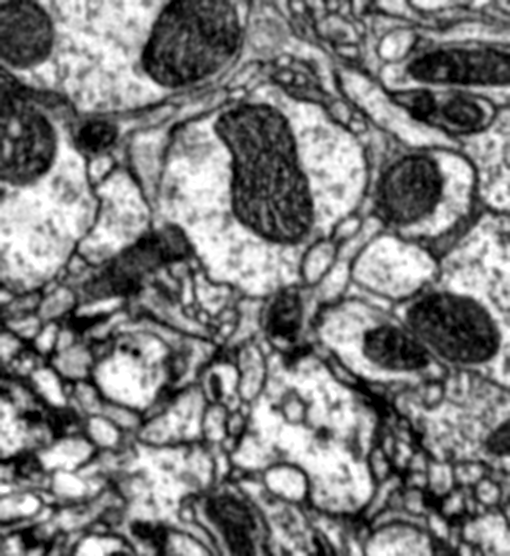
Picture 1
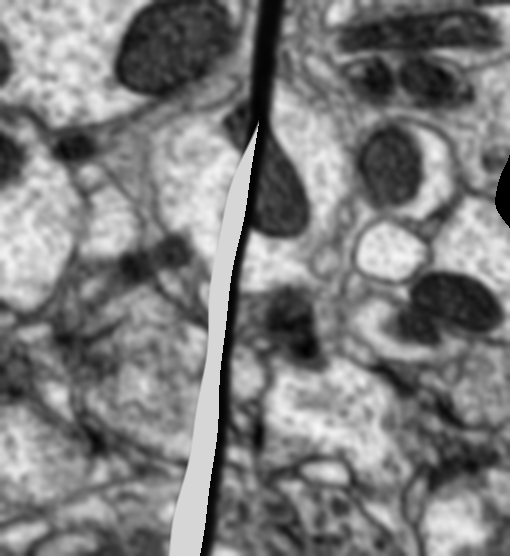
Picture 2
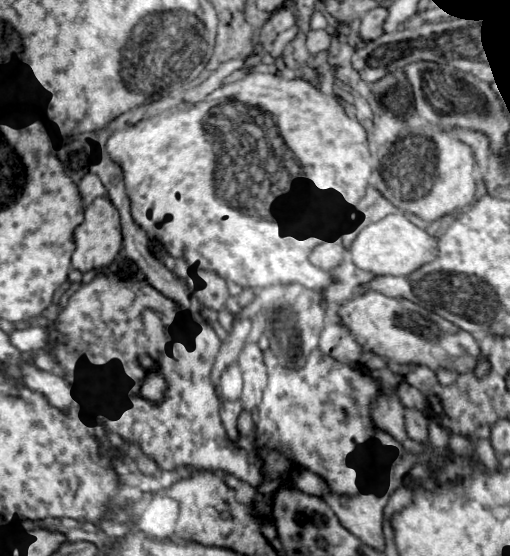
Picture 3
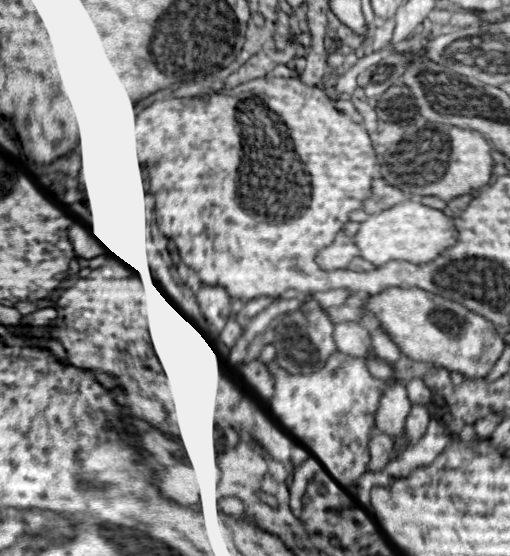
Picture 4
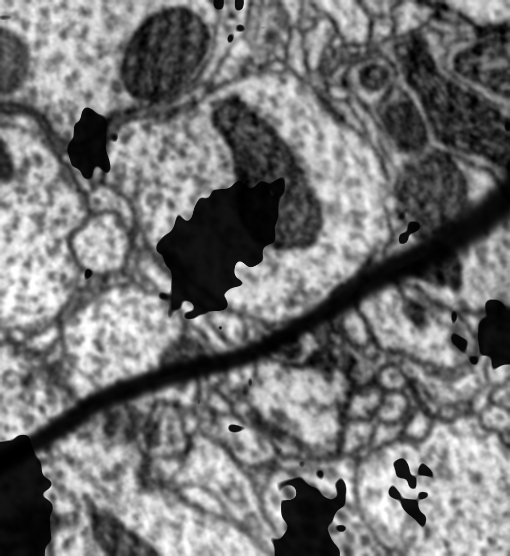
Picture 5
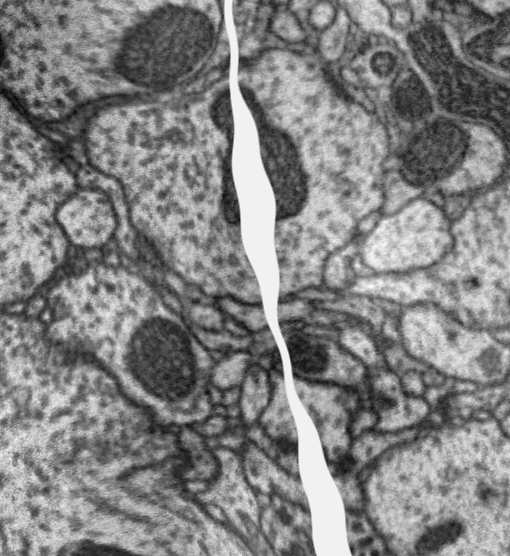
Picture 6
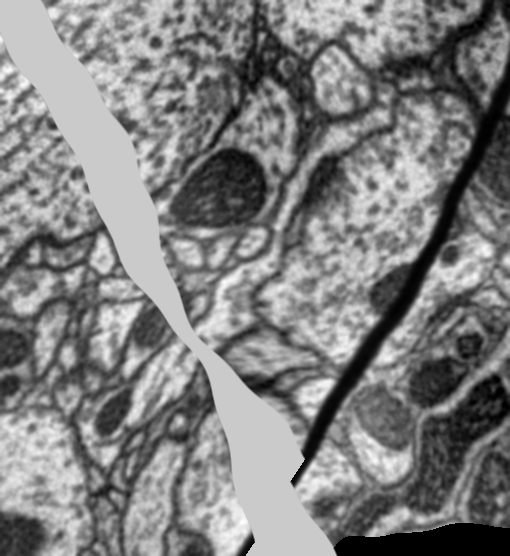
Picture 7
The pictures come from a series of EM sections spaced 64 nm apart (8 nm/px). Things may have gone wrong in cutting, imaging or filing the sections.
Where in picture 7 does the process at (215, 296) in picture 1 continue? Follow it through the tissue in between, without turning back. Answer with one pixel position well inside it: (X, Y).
(250, 243)

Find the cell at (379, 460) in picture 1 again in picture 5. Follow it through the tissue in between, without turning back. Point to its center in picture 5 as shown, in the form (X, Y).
(356, 434)

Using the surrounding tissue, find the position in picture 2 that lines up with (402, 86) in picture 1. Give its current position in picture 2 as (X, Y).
(352, 57)

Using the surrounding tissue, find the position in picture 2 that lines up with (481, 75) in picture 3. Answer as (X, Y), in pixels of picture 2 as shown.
(463, 63)

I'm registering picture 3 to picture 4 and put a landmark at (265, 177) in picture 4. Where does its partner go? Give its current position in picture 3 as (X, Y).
(253, 171)

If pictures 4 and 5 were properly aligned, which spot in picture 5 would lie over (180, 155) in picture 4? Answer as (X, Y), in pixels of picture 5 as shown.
(163, 177)

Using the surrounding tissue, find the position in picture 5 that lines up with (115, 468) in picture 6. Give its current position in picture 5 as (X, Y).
(118, 443)

